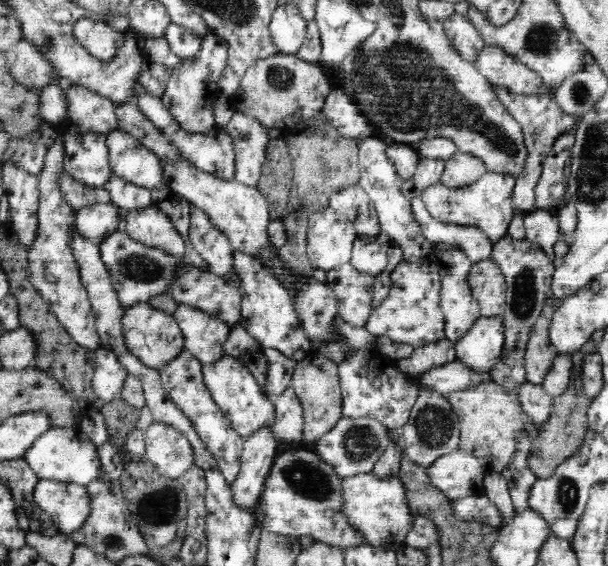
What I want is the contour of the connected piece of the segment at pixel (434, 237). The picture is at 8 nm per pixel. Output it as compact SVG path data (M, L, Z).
M421 197L408 199L408 205L412 219L426 242L460 249L472 263L491 258L493 242L488 240L482 231L474 227L446 224L434 218Z

